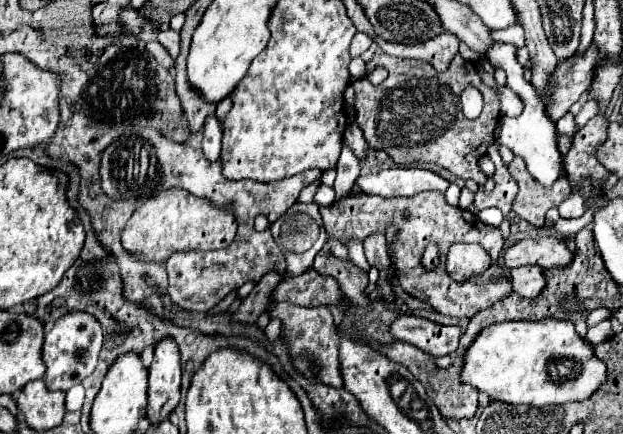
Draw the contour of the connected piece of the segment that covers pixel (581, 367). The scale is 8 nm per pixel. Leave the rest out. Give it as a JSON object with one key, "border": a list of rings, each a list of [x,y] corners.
{"border":[[[545,317],[539,321],[509,321],[485,327],[481,335],[473,341],[473,345],[465,353],[465,365],[461,373],[461,381],[485,391],[489,399],[497,399],[509,405],[561,405],[571,401],[589,399],[597,387],[601,387],[607,379],[607,367],[603,359],[597,359],[593,345],[587,339],[579,337],[571,321]]]}

